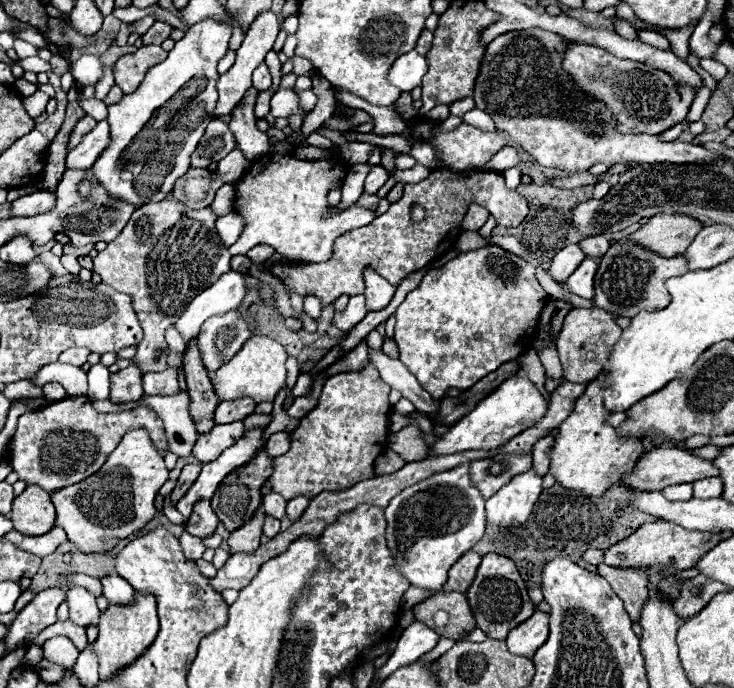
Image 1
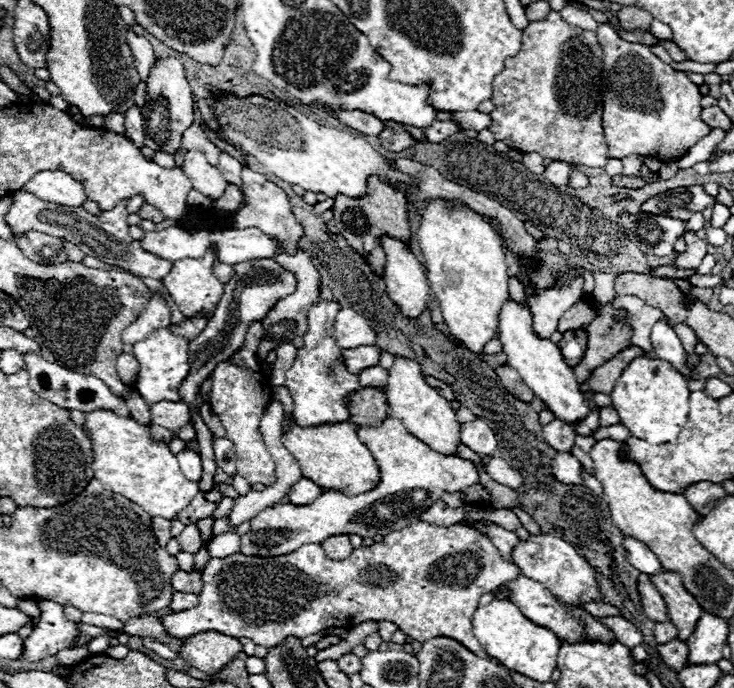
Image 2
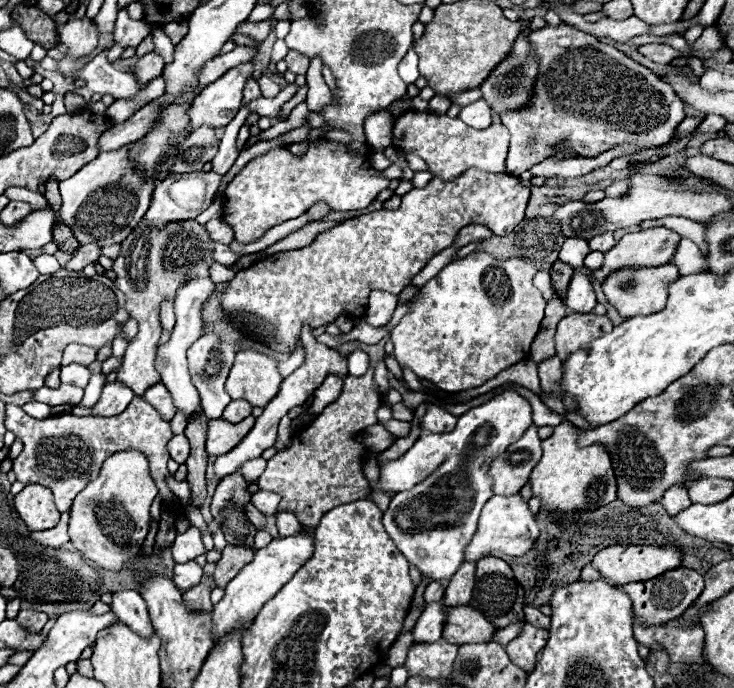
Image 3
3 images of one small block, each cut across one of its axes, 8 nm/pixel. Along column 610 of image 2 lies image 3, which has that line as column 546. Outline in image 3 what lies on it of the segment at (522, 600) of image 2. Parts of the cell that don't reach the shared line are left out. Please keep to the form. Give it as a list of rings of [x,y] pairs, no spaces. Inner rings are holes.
[[[524,624],[524,630],[520,636],[516,636],[512,642],[508,642],[506,652],[512,660],[512,664],[520,664],[524,672],[530,672],[536,664],[536,654],[546,644],[548,632],[542,628],[534,628],[530,624]]]

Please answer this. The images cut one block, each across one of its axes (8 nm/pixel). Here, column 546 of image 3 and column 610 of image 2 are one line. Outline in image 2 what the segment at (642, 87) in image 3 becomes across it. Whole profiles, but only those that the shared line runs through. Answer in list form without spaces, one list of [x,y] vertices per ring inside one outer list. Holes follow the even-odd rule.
[[[600,24],[596,30],[596,38],[604,48],[604,68],[608,72],[606,92],[604,92],[604,112],[602,112],[602,128],[608,142],[608,158],[626,158],[630,154],[650,156],[656,160],[674,160],[682,158],[700,138],[710,134],[710,126],[702,122],[700,112],[700,90],[684,72],[674,70],[658,56],[650,52],[648,46],[622,40],[610,24]]]

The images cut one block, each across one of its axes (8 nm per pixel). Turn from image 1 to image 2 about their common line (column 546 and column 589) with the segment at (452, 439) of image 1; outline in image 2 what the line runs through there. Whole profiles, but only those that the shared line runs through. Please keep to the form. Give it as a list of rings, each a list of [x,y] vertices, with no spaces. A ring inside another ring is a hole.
[[[508,300],[504,304],[498,316],[498,340],[502,344],[502,352],[506,354],[506,364],[520,374],[520,378],[552,410],[556,418],[564,422],[580,422],[590,412],[592,402],[586,400],[584,392],[578,390],[580,384],[576,382],[572,368],[564,362],[560,348],[550,340],[542,340],[536,336],[532,328],[532,312],[526,302]]]

